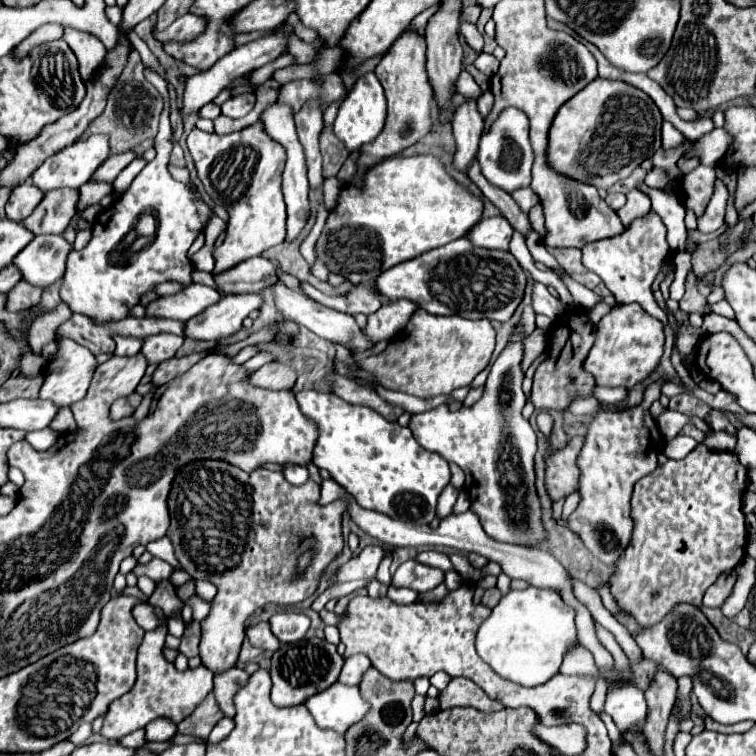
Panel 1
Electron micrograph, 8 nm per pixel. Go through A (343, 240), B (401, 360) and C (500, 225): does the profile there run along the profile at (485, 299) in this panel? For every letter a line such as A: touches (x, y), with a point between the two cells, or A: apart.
A: touches (417, 256)
B: touches (454, 314)
C: touches (483, 247)

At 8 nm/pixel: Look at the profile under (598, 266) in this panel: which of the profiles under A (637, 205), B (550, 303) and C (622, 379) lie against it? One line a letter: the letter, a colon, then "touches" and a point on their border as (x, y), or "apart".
A: touches (637, 217)
B: apart
C: touches (644, 310)

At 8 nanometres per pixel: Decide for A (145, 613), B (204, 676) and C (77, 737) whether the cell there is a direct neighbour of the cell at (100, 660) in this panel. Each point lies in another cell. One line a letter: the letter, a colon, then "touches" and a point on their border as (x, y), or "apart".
A: touches (135, 619)
B: touches (136, 675)
C: touches (81, 724)

